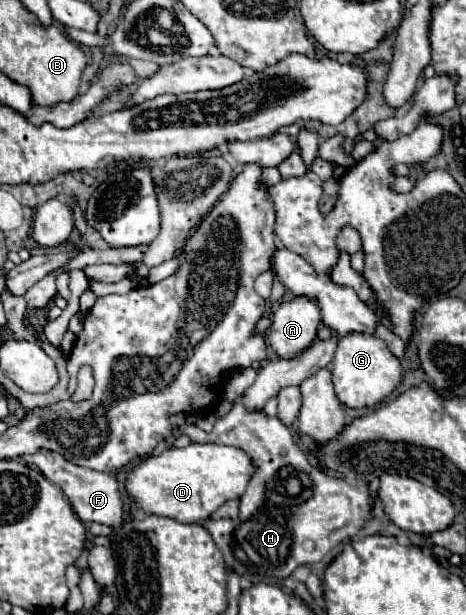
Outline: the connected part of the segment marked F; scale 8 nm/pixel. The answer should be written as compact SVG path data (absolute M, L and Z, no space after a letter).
M36 451L34 455L22 455L20 458L25 463L30 463L34 467L38 467L42 471L42 475L60 485L64 495L68 497L68 501L72 503L76 515L80 517L82 523L104 523L104 525L110 525L110 527L118 527L122 523L122 493L118 489L118 481L114 475L108 475L108 473L102 473L102 471L92 471L92 469L86 469L86 467L80 467L80 465L74 465L74 463L68 463L68 459L64 459L64 455L56 453L56 451Z

